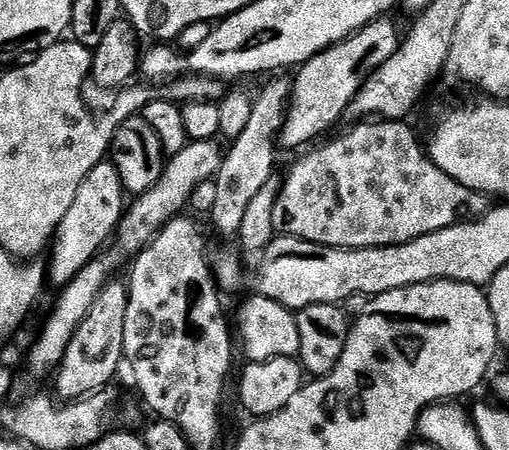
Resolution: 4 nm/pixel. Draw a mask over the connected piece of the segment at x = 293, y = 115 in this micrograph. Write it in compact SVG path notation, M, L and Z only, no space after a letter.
M383 17L364 26L345 41L337 43L310 58L297 70L293 78L286 118L279 133L279 146L296 149L326 132L338 119L345 116L352 97L363 87L364 81L392 57L401 43L400 31Z

